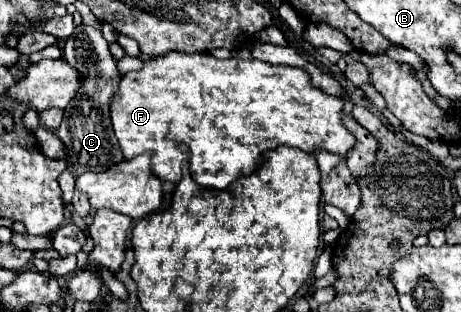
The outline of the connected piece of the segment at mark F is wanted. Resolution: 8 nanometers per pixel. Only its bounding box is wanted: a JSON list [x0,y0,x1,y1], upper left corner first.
[110,51,356,189]

